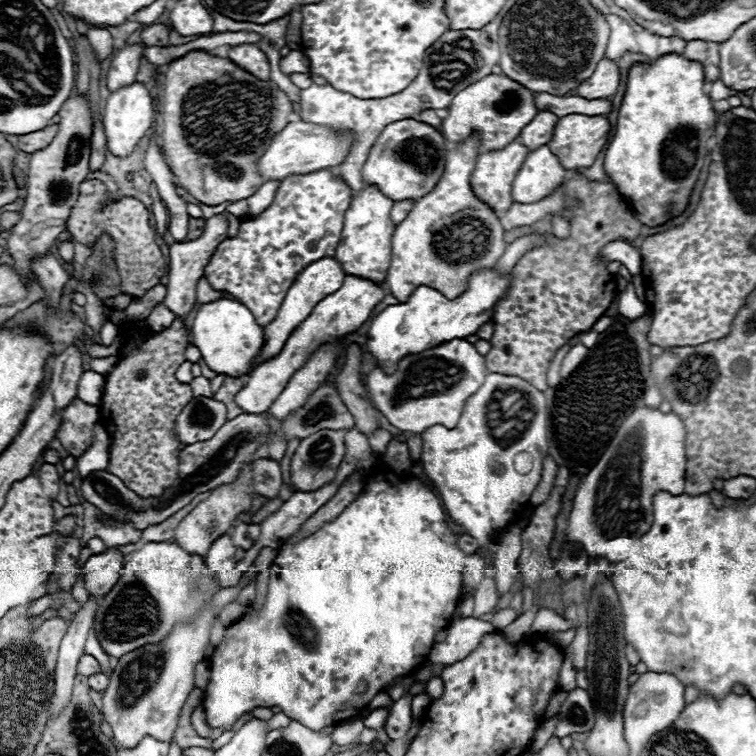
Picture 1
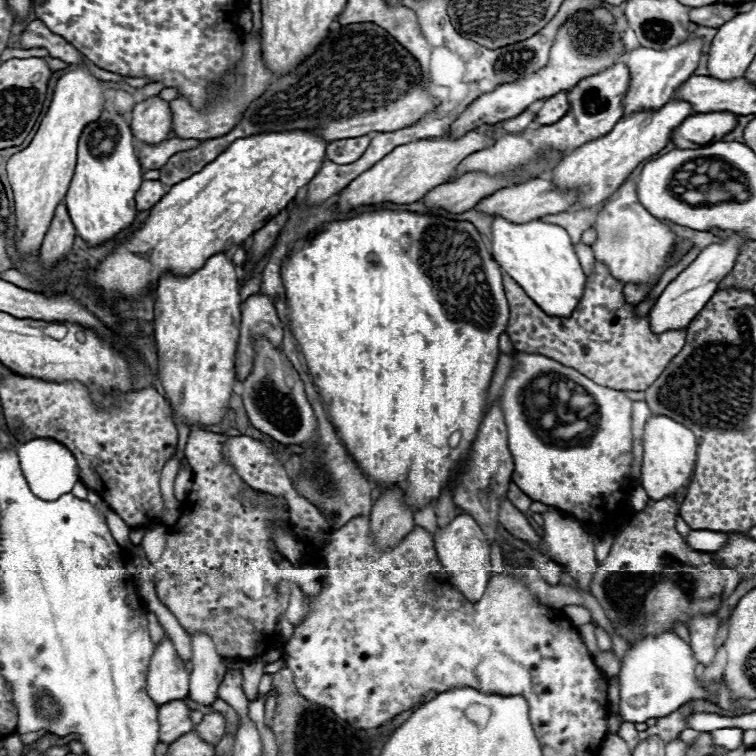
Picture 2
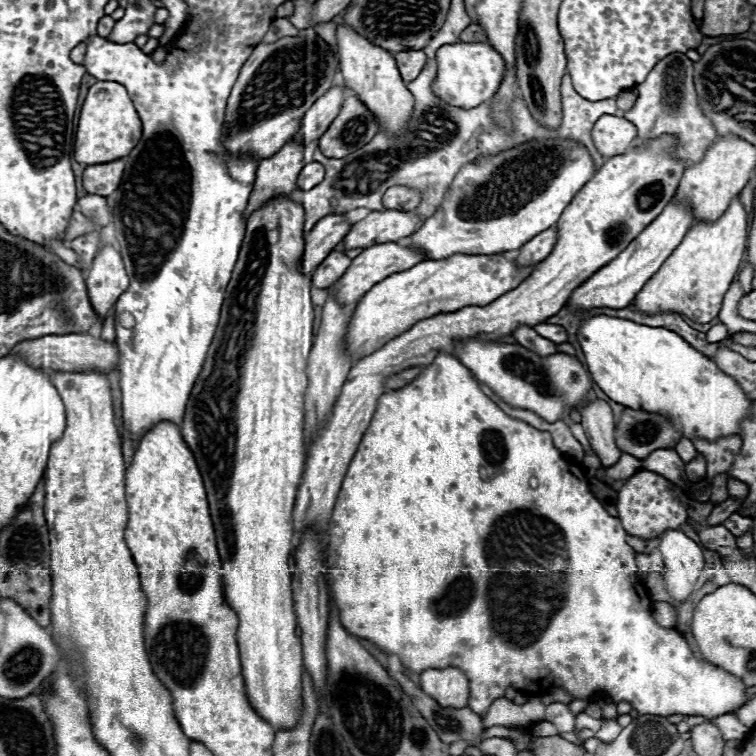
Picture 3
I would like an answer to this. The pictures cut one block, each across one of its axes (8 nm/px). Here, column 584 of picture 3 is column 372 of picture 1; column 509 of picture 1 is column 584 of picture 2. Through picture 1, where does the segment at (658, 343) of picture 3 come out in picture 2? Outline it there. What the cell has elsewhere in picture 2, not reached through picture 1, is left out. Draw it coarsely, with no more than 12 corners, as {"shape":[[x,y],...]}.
{"shape":[[494,218],[492,256],[546,314],[586,276],[566,230]]}

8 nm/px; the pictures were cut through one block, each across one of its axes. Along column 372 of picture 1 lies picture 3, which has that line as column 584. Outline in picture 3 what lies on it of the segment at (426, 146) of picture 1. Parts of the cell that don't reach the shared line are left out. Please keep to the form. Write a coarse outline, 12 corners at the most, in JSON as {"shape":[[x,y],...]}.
{"shape":[[530,140],[462,166],[412,246],[500,254],[552,228],[596,168]]}

